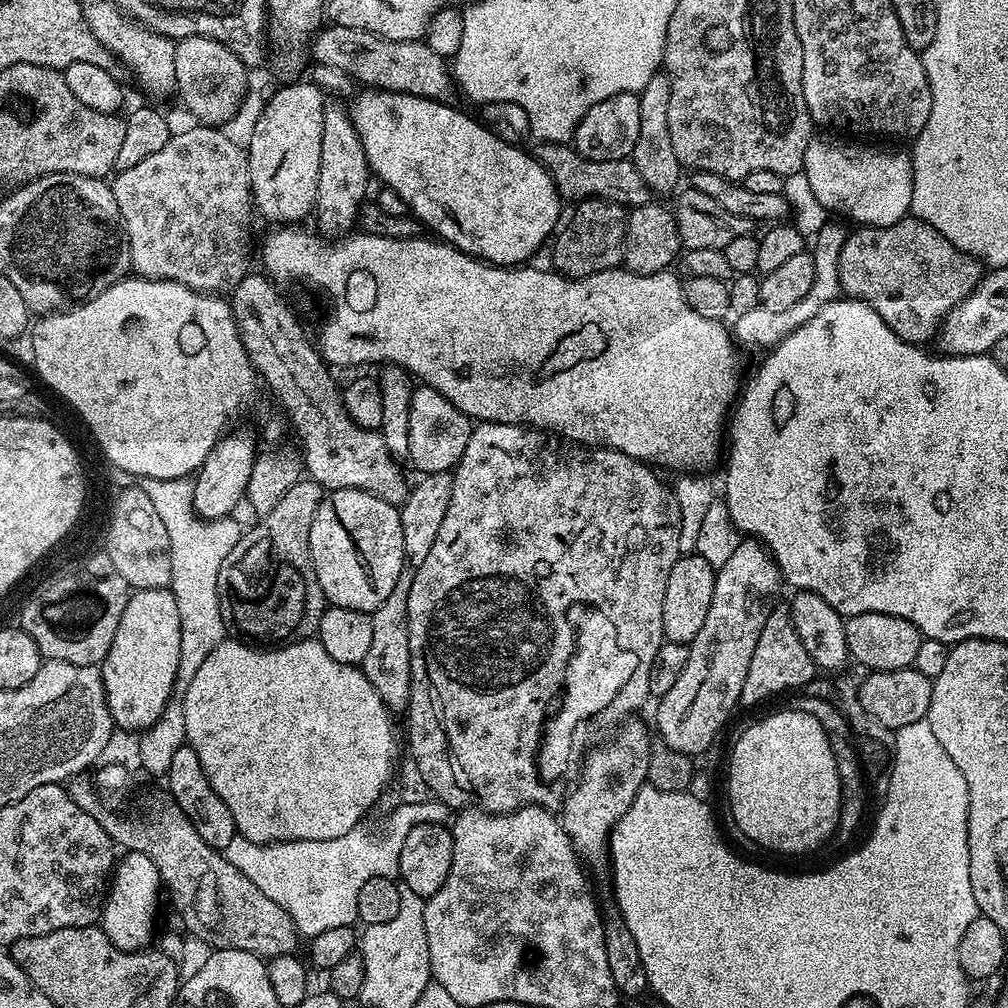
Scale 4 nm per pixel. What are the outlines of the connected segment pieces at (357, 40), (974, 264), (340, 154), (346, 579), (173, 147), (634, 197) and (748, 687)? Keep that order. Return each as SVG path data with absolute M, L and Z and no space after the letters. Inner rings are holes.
M329 23L321 27L320 31L313 35L310 41L310 53L324 68L337 68L348 76L353 76L360 86L367 86L372 90L381 92L405 92L411 96L425 96L428 100L447 101L448 95L454 92L454 81L447 59L434 50L423 40L391 40L370 34L366 30L358 30L350 26L338 26Z
M909 214L890 226L869 228L860 226L844 240L840 257L834 260L834 275L845 297L866 302L907 344L924 346L935 337L944 316L958 302L962 302L978 286L982 275L981 261L958 250L934 226Z
M332 98L325 99L322 114L322 162L318 162L318 190L314 209L315 227L325 237L340 238L357 227L362 201L365 199L363 196L368 192L368 180L370 169L360 135L354 130L351 111Z
M357 488L328 492L314 514L308 549L312 555L312 568L316 572L316 588L324 591L327 603L370 614L382 606L382 602L386 602L386 594L394 590L396 576L404 565L400 509L397 505Z
M192 126L185 132L169 135L166 146L162 150L150 154L150 158L142 158L138 166L117 171L116 180L111 181L112 193L118 202L122 236L126 241L126 260L137 277L145 280L169 280L178 282L182 286L191 288L194 292L207 292L209 294L224 294L232 290L243 276L249 275L248 268L248 215L253 215L252 183L248 173L248 154L243 147L240 148L230 137L216 126Z
M537 143L534 148L536 161L550 174L556 183L556 191L565 201L579 202L581 200L609 200L615 204L623 204L631 210L649 203L653 199L652 189L646 186L642 174L633 166L631 159L627 160L591 160L576 151L571 143L546 144Z
M777 606L773 608L770 618L766 618L766 626L758 638L758 646L754 646L754 658L750 658L750 670L746 670L740 704L756 704L767 696L778 695L783 688L800 690L817 672L817 664L810 658L806 646L802 646L798 630L794 630L791 611L787 607Z

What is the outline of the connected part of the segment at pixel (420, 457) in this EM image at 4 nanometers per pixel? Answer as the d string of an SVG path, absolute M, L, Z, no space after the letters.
M420 386L413 391L412 401L408 410L410 416L410 446L408 447L407 459L417 468L417 473L446 472L455 469L457 462L462 458L462 450L466 450L466 442L470 442L473 421L454 402L450 402L438 390L427 386Z

